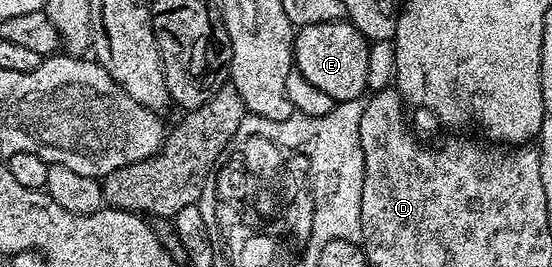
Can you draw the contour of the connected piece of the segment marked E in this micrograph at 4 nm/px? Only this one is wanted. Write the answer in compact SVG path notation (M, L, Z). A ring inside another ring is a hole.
M350 21L300 27L293 39L293 63L309 85L317 85L330 99L348 103L367 91L369 40Z

